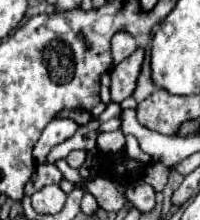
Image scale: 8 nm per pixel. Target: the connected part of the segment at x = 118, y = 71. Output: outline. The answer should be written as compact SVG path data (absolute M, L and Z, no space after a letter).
M137 48L137 52L133 52L127 60L113 66L113 70L111 70L111 98L113 98L113 102L121 102L123 98L133 94L137 76L139 76L139 70L143 64L143 56L145 56L145 52L141 48Z

